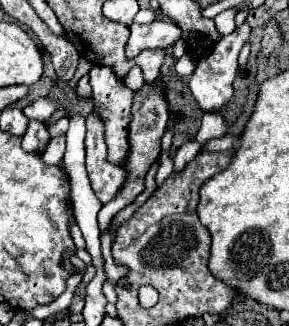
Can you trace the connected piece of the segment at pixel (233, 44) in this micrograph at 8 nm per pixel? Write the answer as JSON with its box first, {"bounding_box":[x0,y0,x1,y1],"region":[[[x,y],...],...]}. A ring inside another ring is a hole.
{"bounding_box":[189,22,251,112],"region":[[[243,22],[231,34],[223,36],[221,42],[215,44],[215,48],[211,50],[211,54],[207,58],[197,62],[197,68],[189,80],[189,88],[191,88],[193,98],[199,102],[203,112],[221,110],[233,98],[233,80],[237,74],[237,56],[249,38],[251,38],[251,26],[247,22]]]}

